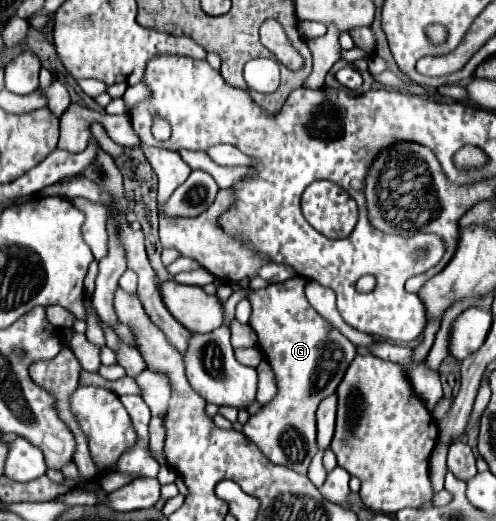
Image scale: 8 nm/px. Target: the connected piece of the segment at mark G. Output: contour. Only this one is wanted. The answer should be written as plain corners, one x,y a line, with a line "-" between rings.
291,278
255,290
248,297
252,307
249,324
257,332
259,346
275,372
279,392
243,426
243,434
251,438
273,464
287,466
299,474
307,474
317,452
315,410
323,398
337,390
357,354
355,346
311,308
303,292
305,282
307,280

